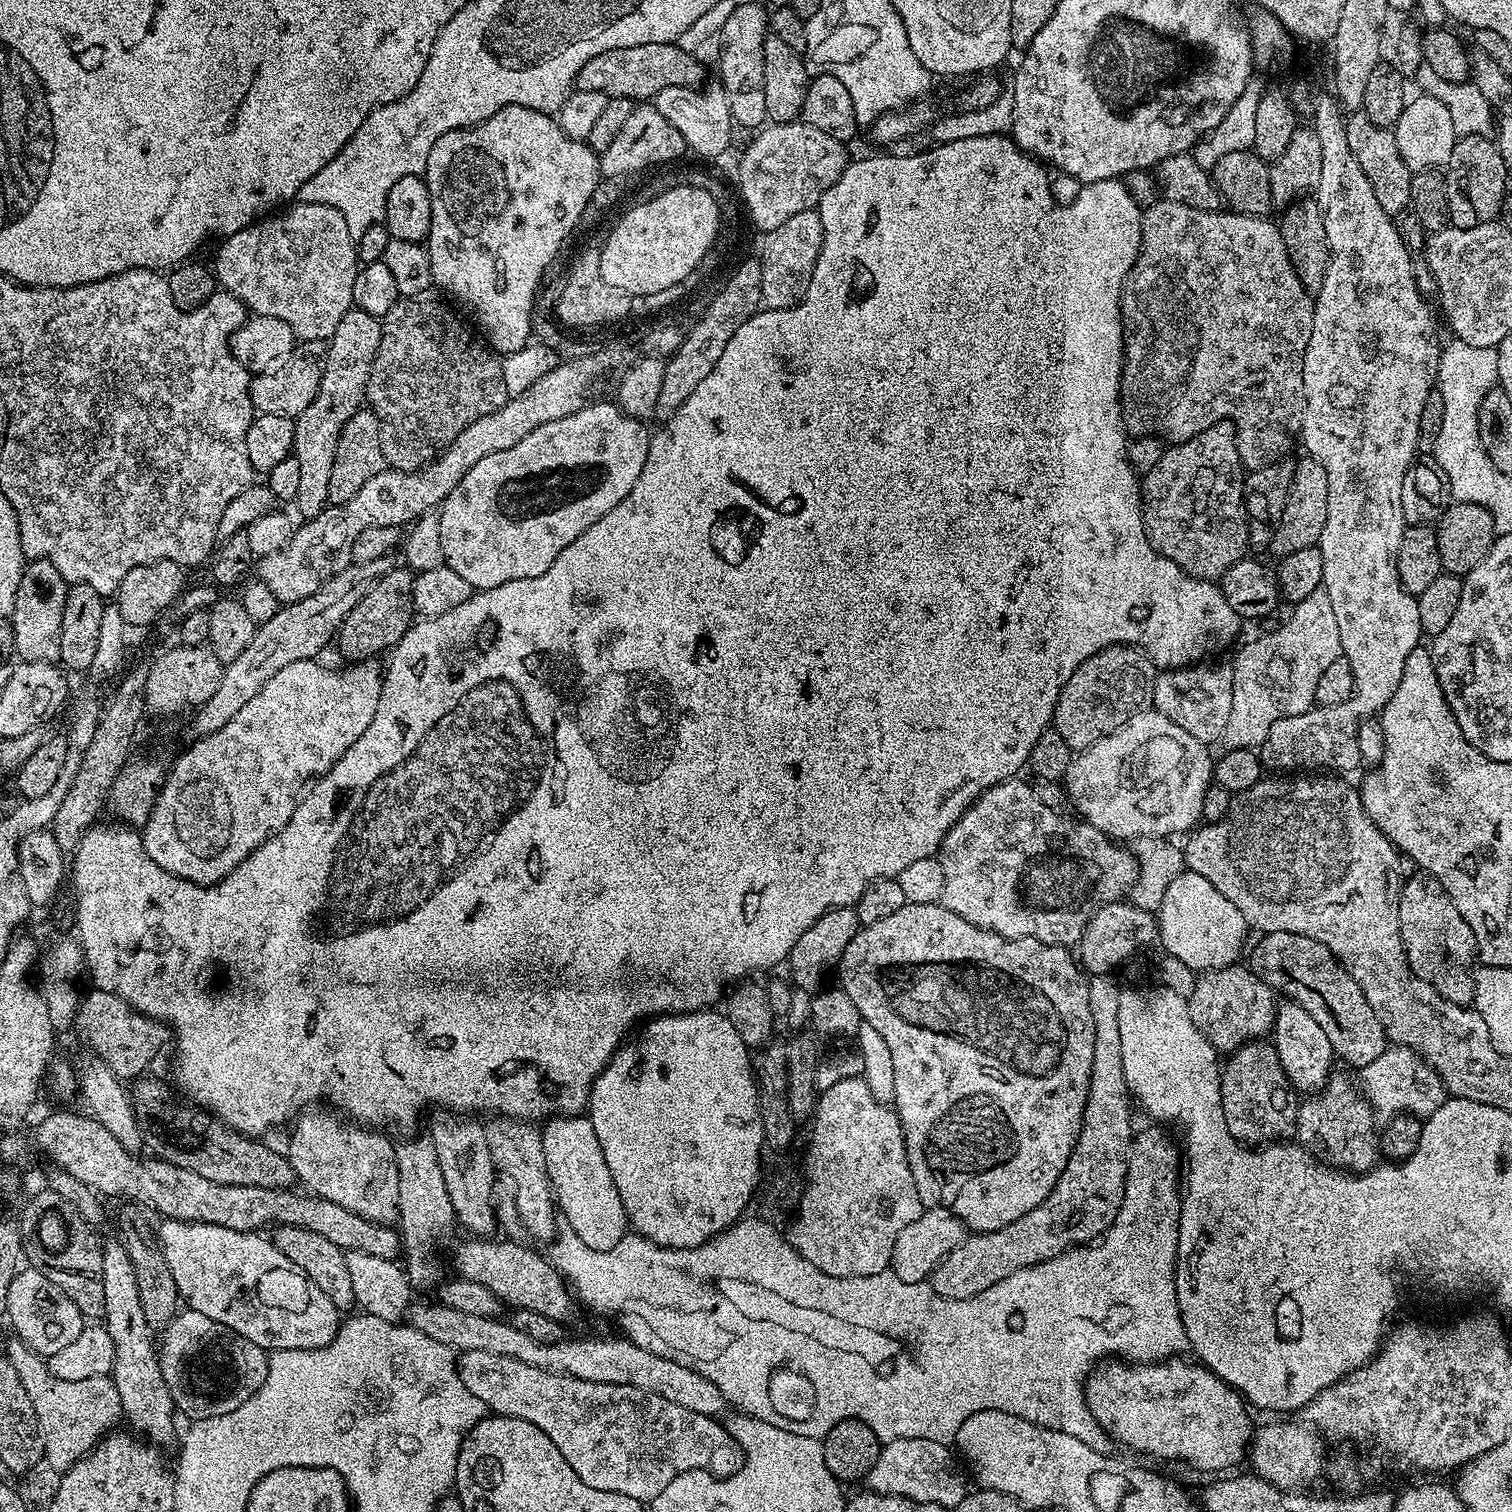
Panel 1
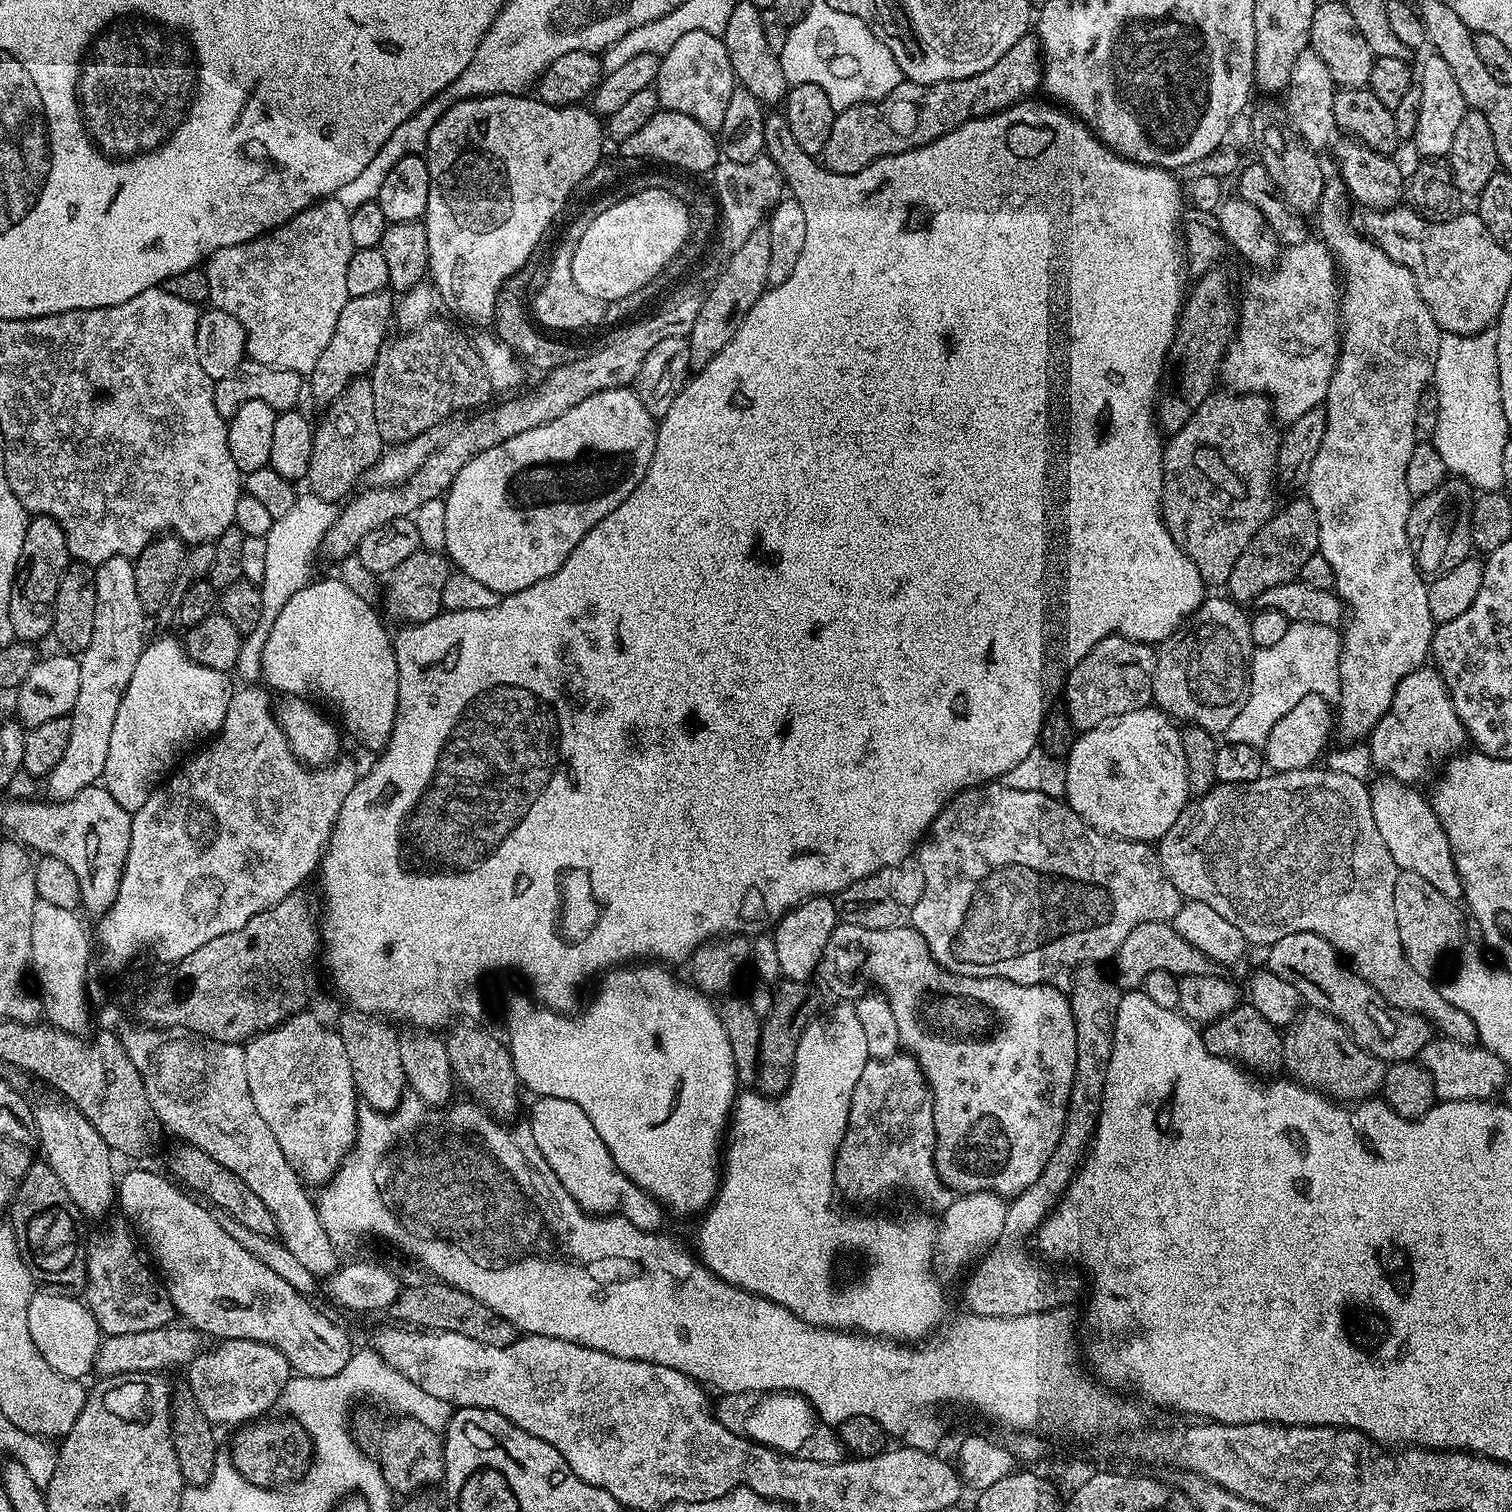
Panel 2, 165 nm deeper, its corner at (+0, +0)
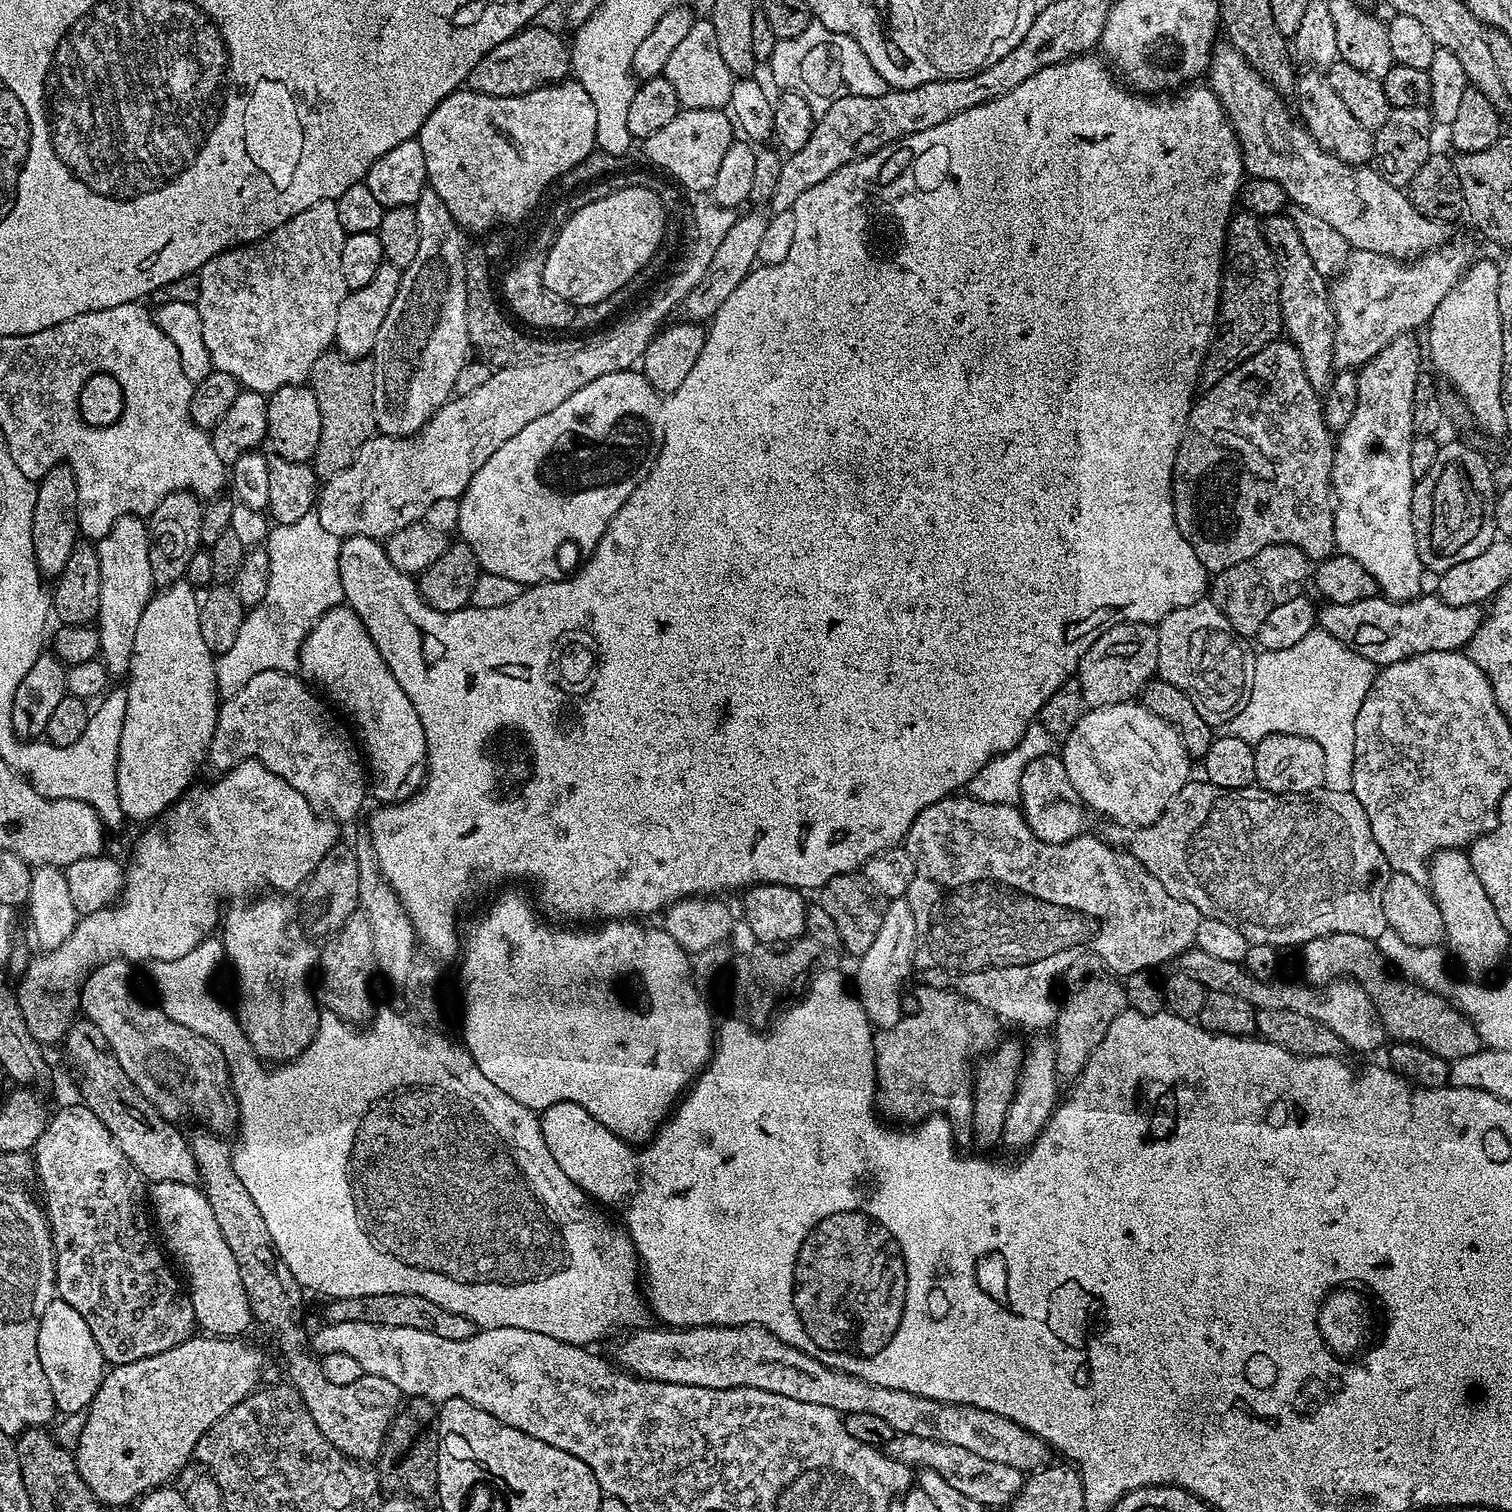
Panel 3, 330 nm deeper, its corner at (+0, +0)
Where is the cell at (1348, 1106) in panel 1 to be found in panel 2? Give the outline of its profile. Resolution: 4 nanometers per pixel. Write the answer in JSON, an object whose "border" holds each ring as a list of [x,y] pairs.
{"border":[[[1305,1007],[1287,1025],[1283,1033],[1283,1071],[1298,1084],[1323,1092],[1337,1102],[1359,1102],[1375,1097],[1384,1087],[1385,1061],[1362,1050],[1358,1042],[1330,1014],[1317,1008]]]}

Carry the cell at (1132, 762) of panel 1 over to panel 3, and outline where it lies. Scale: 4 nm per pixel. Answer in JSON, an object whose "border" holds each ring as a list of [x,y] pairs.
{"border":[[[1139,702],[1088,708],[1063,741],[1062,759],[1070,778],[1070,786],[1074,786],[1085,809],[1092,811],[1093,808],[1098,815],[1113,820],[1113,825],[1122,828],[1150,826],[1166,810],[1174,794],[1178,794],[1178,790],[1182,790],[1182,786],[1190,780],[1190,757],[1186,754],[1175,728],[1158,714],[1146,710]]]}

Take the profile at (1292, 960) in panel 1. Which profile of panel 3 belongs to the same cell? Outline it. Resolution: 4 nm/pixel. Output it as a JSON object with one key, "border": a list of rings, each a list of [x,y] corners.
{"border":[[[1330,934],[1306,942],[1301,952],[1304,952],[1300,956],[1304,963],[1303,979],[1307,983],[1319,986],[1341,978],[1351,978],[1363,984],[1372,1005],[1376,1007],[1376,1013],[1380,1015],[1385,1033],[1393,1041],[1417,1044],[1449,1062],[1480,1051],[1482,1045],[1478,1030],[1460,1009],[1445,996],[1434,994],[1412,980],[1393,974],[1388,959],[1380,953],[1380,947],[1374,940],[1362,938],[1362,934]]]}

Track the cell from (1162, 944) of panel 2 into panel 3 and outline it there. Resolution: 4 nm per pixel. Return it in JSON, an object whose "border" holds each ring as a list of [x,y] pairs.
{"border":[[[1197,946],[1181,953],[1178,964],[1183,972],[1190,974],[1190,978],[1198,978],[1198,982],[1202,982],[1208,992],[1234,994],[1234,998],[1243,998],[1257,1010],[1294,1010],[1298,1014],[1306,1014],[1308,1018],[1314,1018],[1334,1030],[1341,1045],[1348,1047],[1349,1044],[1356,1052],[1372,1052],[1375,1048],[1385,1047],[1386,1033],[1380,1015],[1376,1013],[1376,1007],[1372,1005],[1363,984],[1358,984],[1351,978],[1341,978],[1319,986],[1307,982],[1291,984],[1288,980],[1280,981],[1280,978],[1259,980],[1251,976],[1243,963],[1214,958]]]}

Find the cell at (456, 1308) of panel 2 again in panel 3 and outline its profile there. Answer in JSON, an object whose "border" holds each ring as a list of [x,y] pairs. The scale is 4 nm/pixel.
{"border":[[[370,1294],[369,1296],[342,1296],[327,1301],[324,1308],[324,1320],[334,1322],[370,1322],[374,1326],[394,1326],[410,1330],[426,1330],[426,1334],[438,1334],[438,1338],[450,1338],[462,1342],[477,1332],[476,1323],[462,1314],[450,1314],[442,1306],[434,1306],[418,1294]]]}

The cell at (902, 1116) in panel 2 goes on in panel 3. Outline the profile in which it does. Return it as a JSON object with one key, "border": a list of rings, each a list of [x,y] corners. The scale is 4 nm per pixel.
{"border":[[[925,987],[923,991],[916,1012],[910,1013],[909,1016],[908,1013],[901,1015],[894,1026],[879,1029],[873,1035],[876,1059],[876,1107],[885,1117],[889,1116],[887,1117],[889,1121],[923,1122],[933,1114],[946,1114],[949,1120],[958,1122],[959,1131],[961,1128],[962,1131],[971,1133],[974,1128],[972,1123],[974,1084],[970,1079],[970,1068],[968,1072],[968,1055],[971,1054],[975,1044],[980,1054],[995,1049],[998,1044],[996,1035],[999,1034],[1001,1025],[997,1017],[987,1008],[967,1000],[962,994],[951,992],[949,988]]]}

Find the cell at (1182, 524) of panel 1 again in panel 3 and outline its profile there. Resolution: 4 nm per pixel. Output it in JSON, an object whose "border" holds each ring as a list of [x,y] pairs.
{"border":[[[1287,338],[1270,341],[1207,391],[1192,405],[1172,471],[1178,530],[1198,554],[1198,562],[1209,574],[1215,574],[1275,544],[1293,544],[1316,562],[1333,555],[1332,463],[1336,445],[1324,420],[1321,393],[1310,386],[1296,345]]]}

